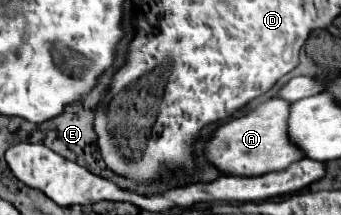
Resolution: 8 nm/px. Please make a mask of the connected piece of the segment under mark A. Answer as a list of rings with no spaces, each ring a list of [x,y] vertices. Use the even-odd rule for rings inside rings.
[[[275,97],[265,101],[257,109],[231,119],[223,127],[219,127],[211,137],[207,145],[207,157],[221,171],[245,177],[257,177],[271,171],[287,169],[291,163],[305,157],[299,147],[293,147],[293,143],[289,143],[289,107],[291,103],[285,103],[285,99]]]

